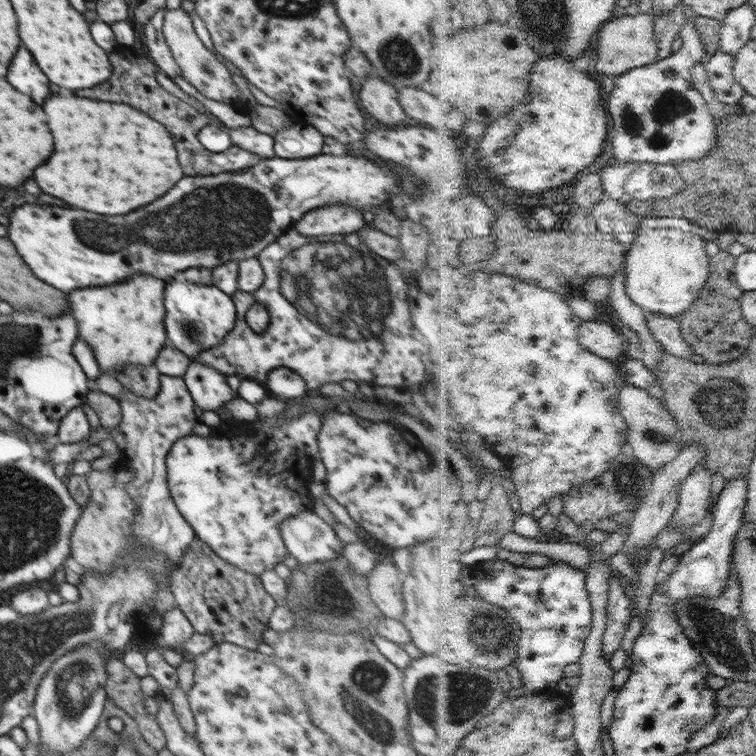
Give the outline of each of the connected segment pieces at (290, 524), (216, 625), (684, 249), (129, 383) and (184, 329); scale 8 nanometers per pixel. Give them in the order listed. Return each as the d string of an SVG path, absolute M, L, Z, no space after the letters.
M313 509L286 519L280 525L280 536L282 536L289 555L294 557L302 565L314 565L335 561L343 553L344 545L335 534L330 524L327 524L317 516Z
M196 538L182 556L178 570L171 574L171 591L177 606L187 616L195 633L208 635L218 643L232 643L257 650L263 632L278 603L266 592L259 577L250 575L218 557L210 546Z
M657 228L639 232L626 256L627 287L632 299L647 312L679 318L698 301L711 275L706 240L692 232Z
M131 364L115 372L114 377L126 390L133 392L136 396L154 398L160 390L160 375L155 364L150 366Z
M172 280L170 284L166 284L164 292L167 344L183 352L190 361L201 352L218 346L234 328L236 322L234 301L216 286L196 286L194 282Z

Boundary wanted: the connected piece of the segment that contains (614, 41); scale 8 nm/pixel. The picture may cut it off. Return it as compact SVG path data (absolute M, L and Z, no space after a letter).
M643 12L637 16L616 16L608 22L600 36L600 62L598 70L604 74L627 74L638 67L655 65L660 46L656 37L656 16Z

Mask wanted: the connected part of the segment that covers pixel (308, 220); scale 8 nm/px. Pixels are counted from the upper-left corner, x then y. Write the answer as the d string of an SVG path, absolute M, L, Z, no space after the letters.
M324 206L324 208L316 208L308 214L302 216L302 220L298 224L293 225L302 236L322 236L322 234L350 234L360 230L364 226L362 214L350 206Z

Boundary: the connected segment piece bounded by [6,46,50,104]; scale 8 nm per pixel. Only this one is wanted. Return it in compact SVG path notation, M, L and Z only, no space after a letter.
M20 46L16 52L6 78L18 92L28 94L36 104L44 104L44 100L50 96L50 82L44 76L44 72L36 66L32 54Z

